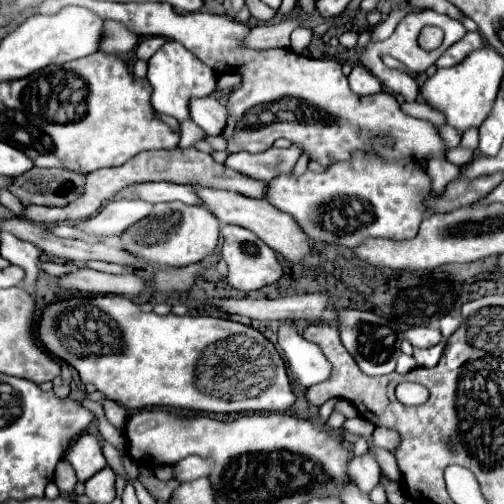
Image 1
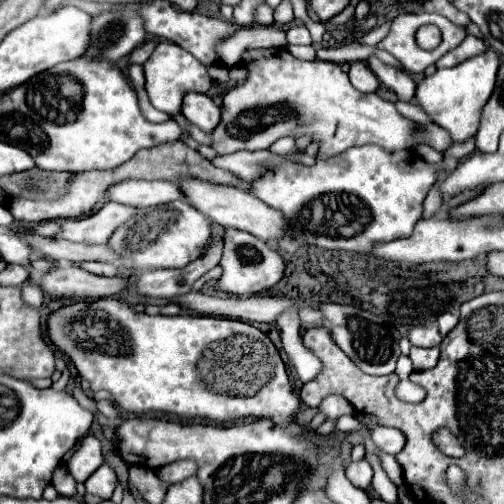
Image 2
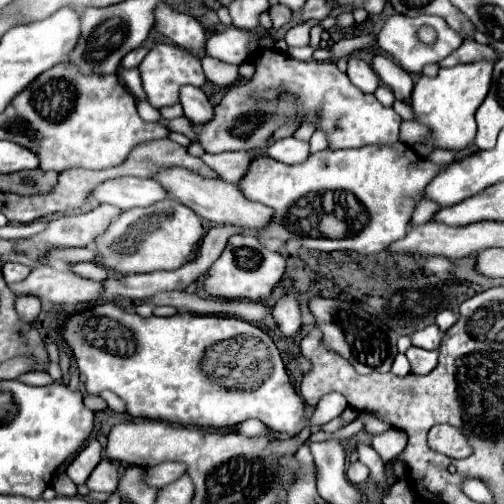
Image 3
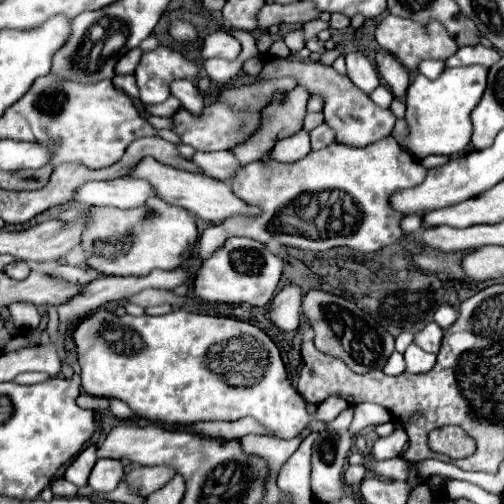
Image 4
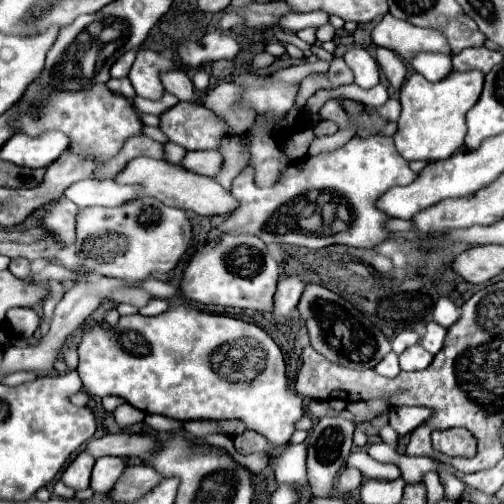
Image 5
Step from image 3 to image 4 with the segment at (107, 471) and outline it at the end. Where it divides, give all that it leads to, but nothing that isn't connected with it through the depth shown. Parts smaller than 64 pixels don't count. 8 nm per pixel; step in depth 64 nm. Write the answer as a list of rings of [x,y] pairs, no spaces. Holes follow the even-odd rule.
[[[102,458],[92,468],[88,486],[96,494],[100,494],[100,492],[112,492],[118,486],[118,482],[122,480],[122,476],[124,476],[124,464],[120,460]]]

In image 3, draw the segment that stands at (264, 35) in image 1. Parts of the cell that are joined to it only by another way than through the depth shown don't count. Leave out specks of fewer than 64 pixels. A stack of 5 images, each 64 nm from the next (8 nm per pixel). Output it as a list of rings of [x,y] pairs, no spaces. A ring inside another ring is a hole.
[[[230,26],[224,32],[218,32],[208,38],[206,52],[208,56],[228,64],[242,64],[246,60],[246,46],[250,40],[258,40],[254,32],[246,32]]]

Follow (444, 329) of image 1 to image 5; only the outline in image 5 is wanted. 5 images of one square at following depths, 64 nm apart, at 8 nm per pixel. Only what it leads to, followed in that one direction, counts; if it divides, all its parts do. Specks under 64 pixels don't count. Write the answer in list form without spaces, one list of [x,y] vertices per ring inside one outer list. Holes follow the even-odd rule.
[[[440,296],[434,306],[434,320],[444,328],[452,326],[460,318],[460,308],[446,296]]]

